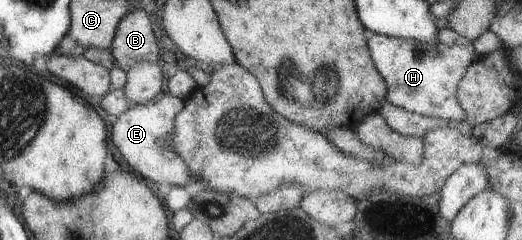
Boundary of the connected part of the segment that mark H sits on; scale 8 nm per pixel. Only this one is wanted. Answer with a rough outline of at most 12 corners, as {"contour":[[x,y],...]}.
{"contour":[[449,28],[432,47],[377,33],[366,43],[385,101],[465,121],[456,88],[476,56]]}

